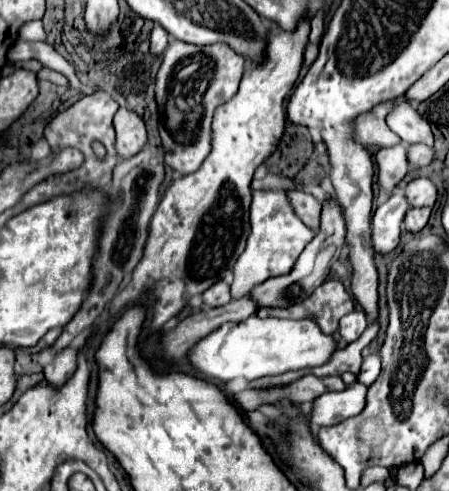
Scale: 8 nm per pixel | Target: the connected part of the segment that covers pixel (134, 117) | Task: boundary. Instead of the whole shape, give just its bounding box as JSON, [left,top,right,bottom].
[113,107,147,159]

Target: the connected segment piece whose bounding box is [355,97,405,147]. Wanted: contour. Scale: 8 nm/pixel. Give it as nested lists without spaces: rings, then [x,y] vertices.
[[[397,97],[389,103],[377,105],[375,109],[359,115],[359,119],[355,119],[355,139],[359,139],[359,143],[363,143],[365,147],[369,147],[369,145],[375,145],[375,147],[399,145],[401,139],[385,123],[385,117],[387,117],[389,109],[397,101],[405,101],[405,97]]]

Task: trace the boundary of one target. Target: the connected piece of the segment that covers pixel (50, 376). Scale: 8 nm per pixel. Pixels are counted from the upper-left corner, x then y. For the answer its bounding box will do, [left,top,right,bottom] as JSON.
[45,349,77,387]

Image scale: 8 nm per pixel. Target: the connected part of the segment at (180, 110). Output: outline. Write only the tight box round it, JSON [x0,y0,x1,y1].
[155,41,245,175]

